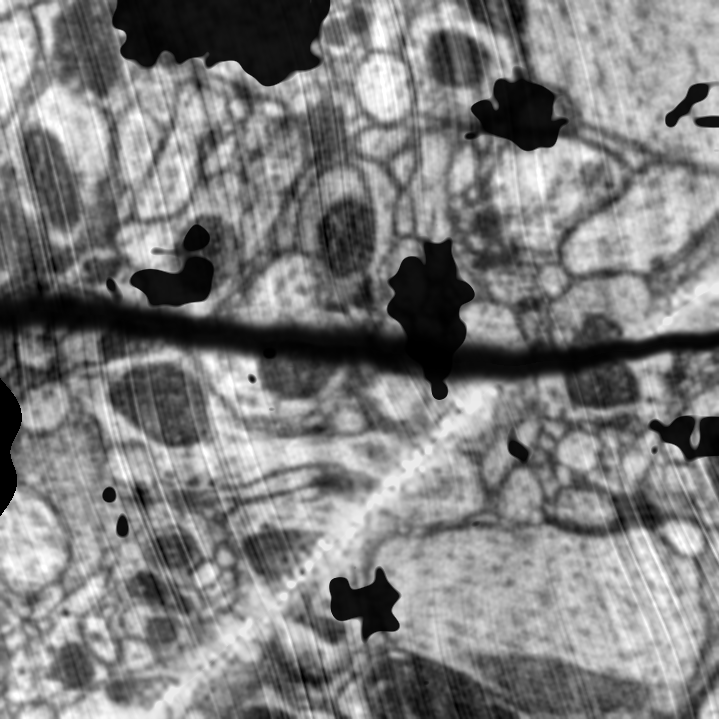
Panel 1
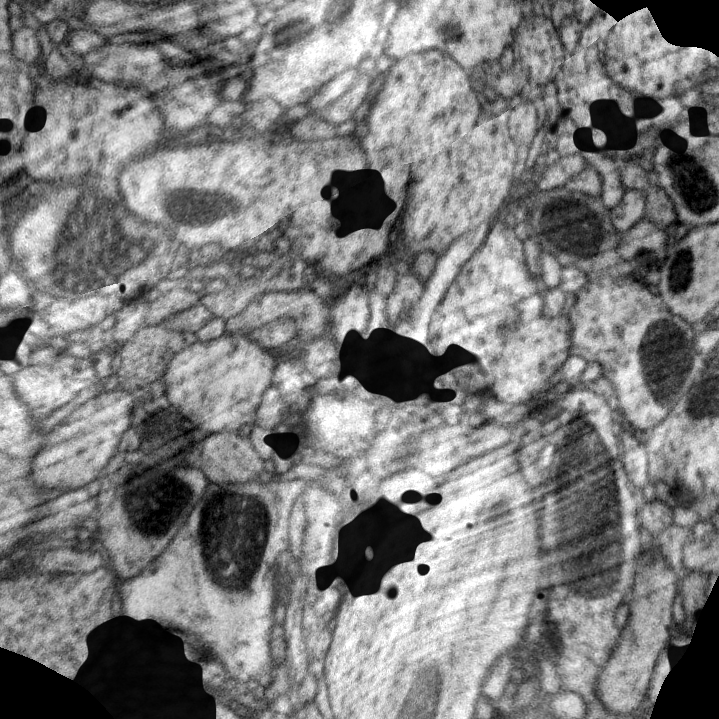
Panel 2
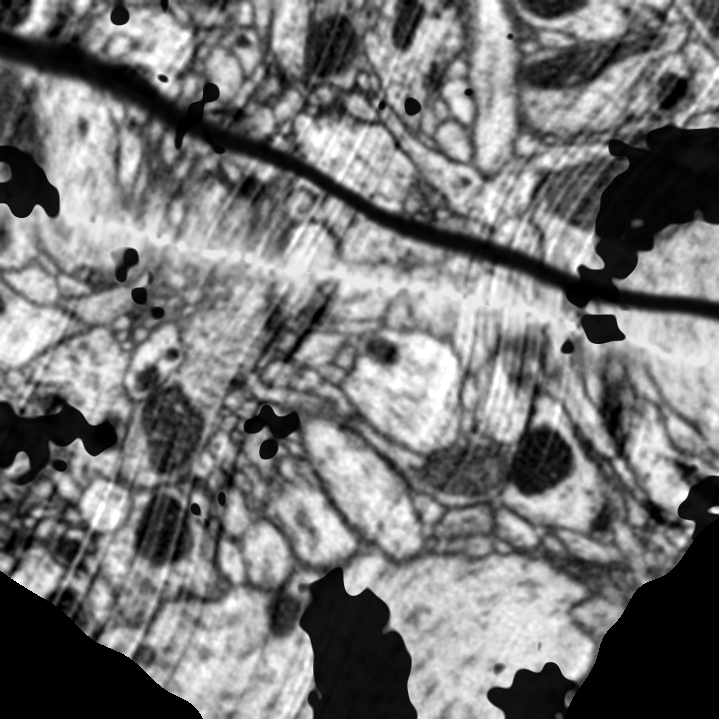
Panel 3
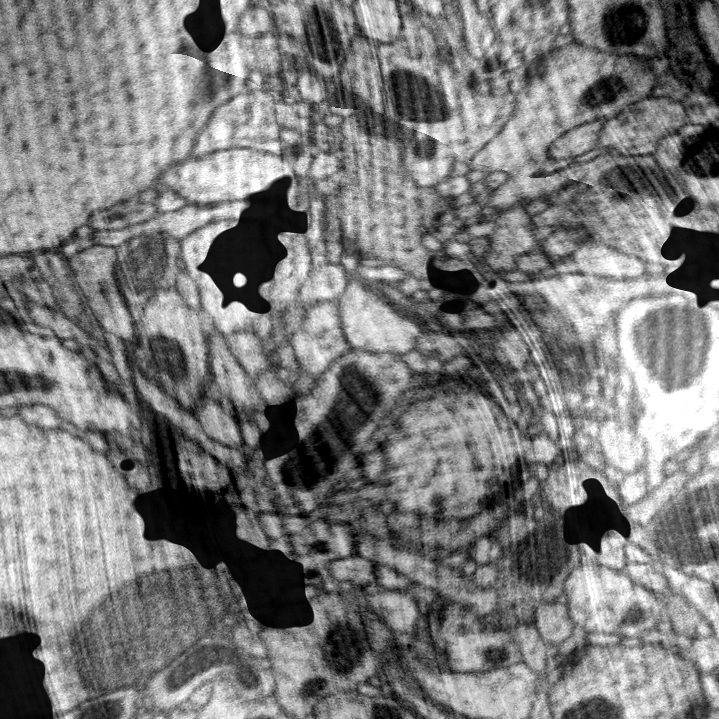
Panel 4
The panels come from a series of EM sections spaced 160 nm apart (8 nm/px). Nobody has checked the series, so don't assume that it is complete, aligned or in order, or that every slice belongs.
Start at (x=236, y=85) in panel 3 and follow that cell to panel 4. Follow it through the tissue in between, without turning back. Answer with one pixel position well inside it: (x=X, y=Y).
(x=617, y=445)

